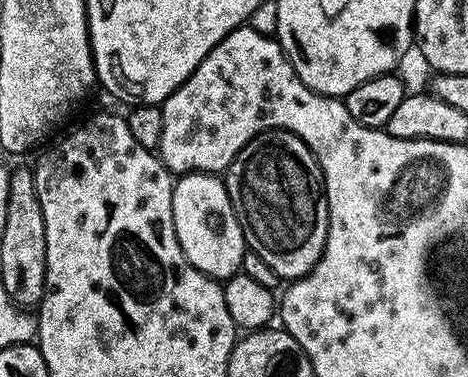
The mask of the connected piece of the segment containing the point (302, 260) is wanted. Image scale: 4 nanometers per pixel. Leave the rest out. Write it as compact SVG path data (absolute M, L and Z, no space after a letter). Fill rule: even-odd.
M271 130L266 134L256 134L252 136L251 141L242 148L240 152L236 152L235 160L231 163L230 171L232 173L239 172L239 177L235 181L230 181L229 188L233 193L234 199L238 201L240 205L244 204L244 208L241 208L241 223L243 230L247 238L248 245L254 246L256 244L255 252L276 272L277 275L283 279L283 282L294 282L301 279L302 276L308 276L313 269L317 266L317 262L323 256L323 247L327 241L327 193L319 190L317 191L317 180L311 177L311 171L316 171L317 165L315 162L315 155L307 148L307 143L304 140L295 135L294 132L285 132L282 130Z

